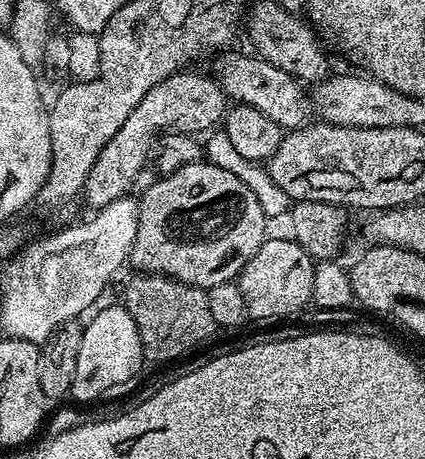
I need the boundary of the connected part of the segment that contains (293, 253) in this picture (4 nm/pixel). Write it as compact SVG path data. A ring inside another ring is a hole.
M267 237L262 247L248 260L236 281L244 296L247 315L254 318L290 318L312 302L312 276L315 260L293 237Z

